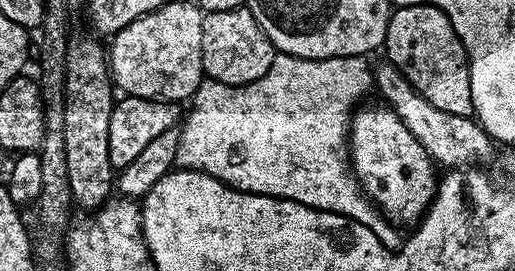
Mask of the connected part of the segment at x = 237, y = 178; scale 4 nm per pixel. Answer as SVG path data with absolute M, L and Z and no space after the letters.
M279 53L261 78L243 87L204 78L193 96L195 108L188 115L186 112L182 120L174 166L184 171L204 171L209 177L217 177L238 191L268 195L274 199L292 199L318 211L344 215L373 229L381 245L398 248L401 235L368 199L351 169L351 117L357 104L363 101L358 99L365 98L367 90L373 87L373 67L367 62L362 55L350 55L344 59L302 59Z

